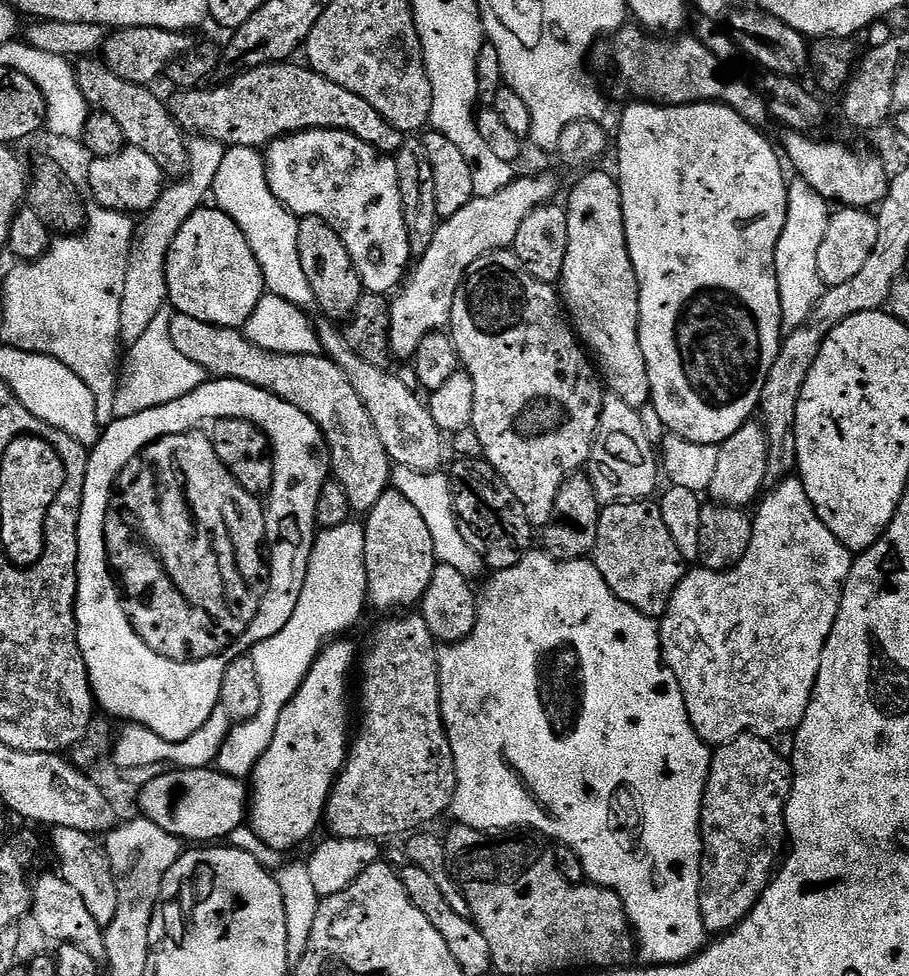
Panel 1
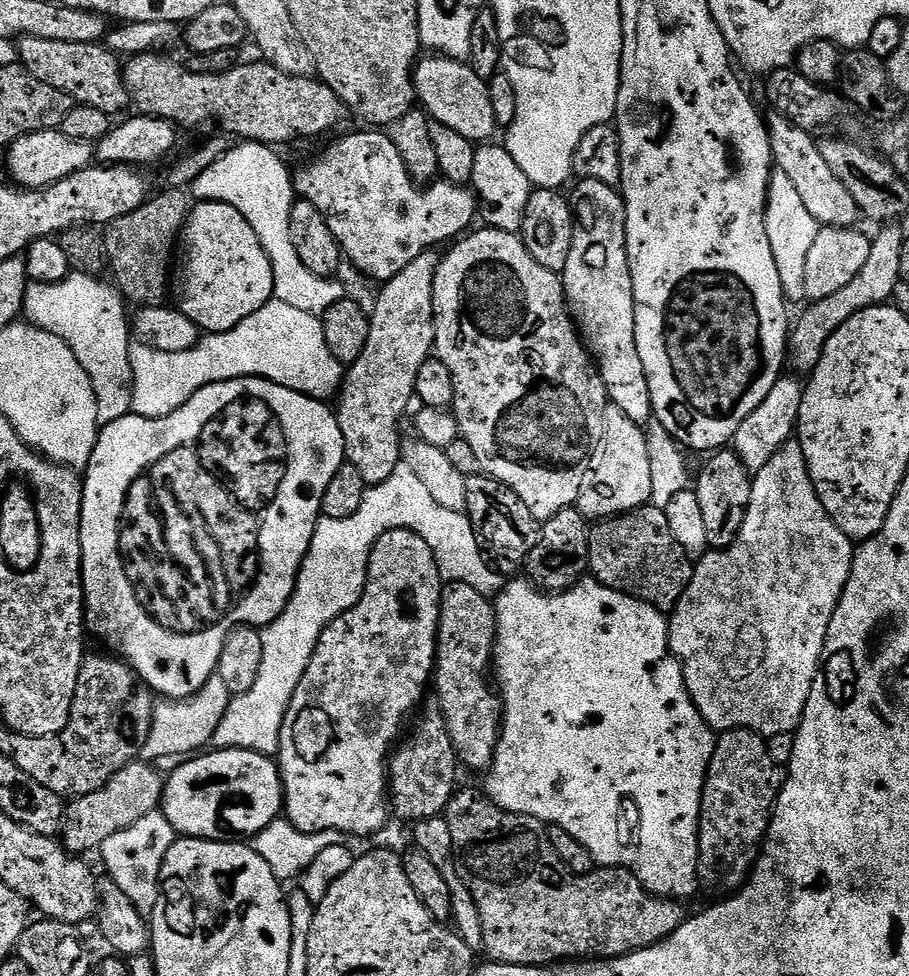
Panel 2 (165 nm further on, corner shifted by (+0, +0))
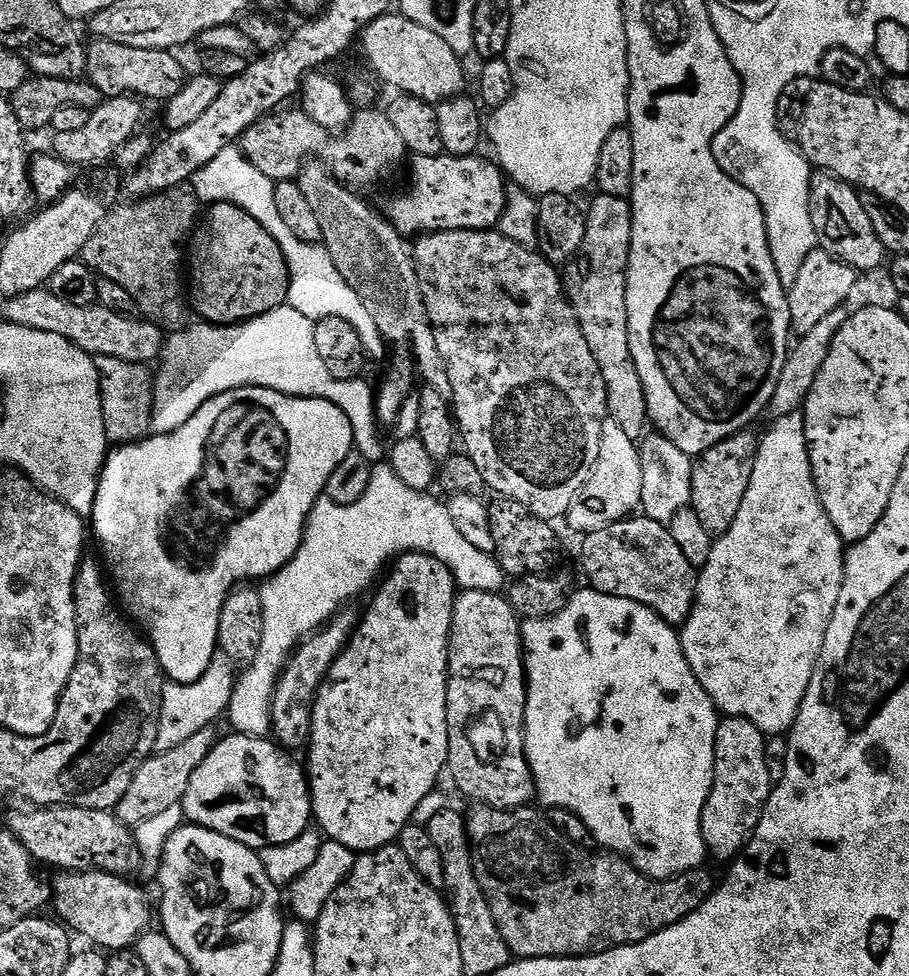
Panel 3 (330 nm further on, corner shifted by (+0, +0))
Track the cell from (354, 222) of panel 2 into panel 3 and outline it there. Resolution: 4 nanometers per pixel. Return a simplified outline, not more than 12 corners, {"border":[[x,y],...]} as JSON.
{"border":[[416,156],[382,208],[401,236],[497,227],[499,163]]}

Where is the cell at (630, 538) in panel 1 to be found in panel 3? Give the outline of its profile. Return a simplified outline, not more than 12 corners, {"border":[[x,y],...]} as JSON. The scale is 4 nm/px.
{"border":[[636,514],[583,540],[596,591],[688,621],[698,572]]}

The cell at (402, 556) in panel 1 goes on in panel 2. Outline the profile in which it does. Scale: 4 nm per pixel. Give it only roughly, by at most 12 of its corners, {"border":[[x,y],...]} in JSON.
{"border":[[409,529],[318,638],[282,722],[283,815],[372,836],[436,670],[442,579]]}

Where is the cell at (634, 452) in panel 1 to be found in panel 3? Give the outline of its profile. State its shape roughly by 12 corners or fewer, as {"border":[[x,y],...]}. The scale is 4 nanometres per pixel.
{"border":[[609,418],[566,523],[579,534],[640,508],[637,441]]}

